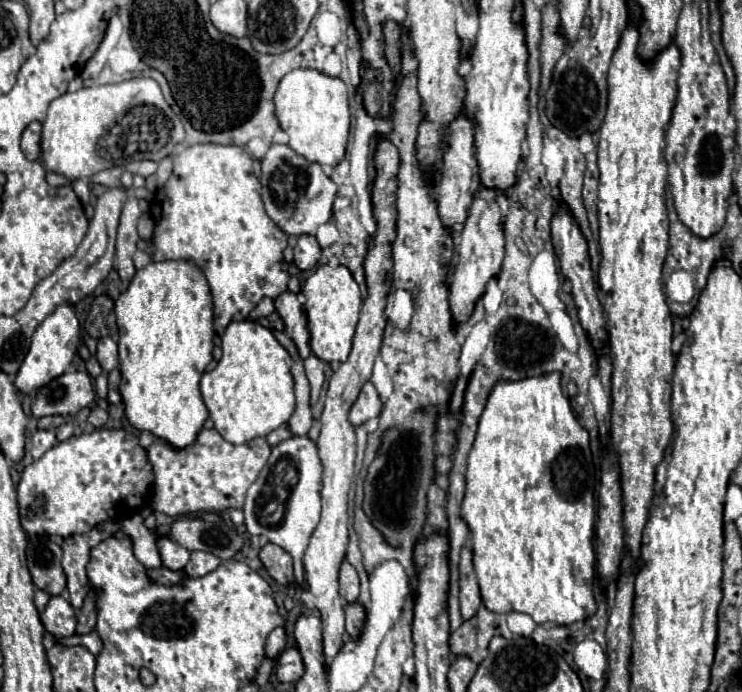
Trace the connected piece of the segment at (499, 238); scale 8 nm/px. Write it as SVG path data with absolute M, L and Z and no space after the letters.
M479 188L475 192L475 198L469 206L469 216L465 220L465 228L461 234L459 244L459 258L453 268L451 280L449 280L449 304L455 320L467 320L475 300L485 292L487 282L499 274L501 262L505 252L505 232L501 224L501 210L499 210L499 190L497 188Z

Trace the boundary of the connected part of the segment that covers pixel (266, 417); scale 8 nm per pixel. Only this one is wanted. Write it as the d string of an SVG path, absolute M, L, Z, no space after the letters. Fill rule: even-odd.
M233 322L223 334L223 356L217 368L201 378L203 402L215 424L215 430L231 444L249 444L255 438L265 438L275 428L283 426L293 410L293 358L283 348L269 328L259 322Z

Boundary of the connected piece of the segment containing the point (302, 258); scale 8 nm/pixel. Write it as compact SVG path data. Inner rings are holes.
M301 236L297 246L293 248L295 252L295 266L299 270L309 270L317 264L317 260L321 258L321 248L315 236Z

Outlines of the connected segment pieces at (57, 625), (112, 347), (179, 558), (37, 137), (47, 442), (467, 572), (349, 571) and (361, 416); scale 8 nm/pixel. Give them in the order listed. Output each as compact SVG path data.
M53 596L43 612L43 618L41 618L45 630L53 636L53 638L65 638L65 636L71 636L75 634L75 624L77 624L77 618L75 618L75 610L73 606L61 598L61 596Z
M101 338L97 344L97 360L105 372L111 372L119 366L119 352L117 342L111 338Z
M167 536L157 540L157 548L159 548L159 554L161 554L163 566L169 568L169 570L175 570L175 572L183 570L185 564L189 562L189 552Z
M31 122L21 138L21 150L29 160L39 160L39 142L41 142L41 122Z
M37 430L31 438L31 456L37 460L41 458L49 448L53 448L57 444L57 438L51 430Z
M465 546L463 552L461 552L459 584L461 584L461 592L459 592L461 616L463 616L463 620L469 620L477 614L479 606L483 604L479 584L477 584L477 578L475 578L475 570L473 570L473 562L471 562L471 548L469 546Z
M343 562L339 572L339 594L347 604L357 602L359 598L359 578L355 568L349 562Z
M367 382L363 388L361 388L361 394L359 398L355 400L355 404L351 406L351 412L349 412L349 422L353 426L361 426L365 424L367 420L371 418L377 418L381 414L381 400L379 400L379 394L375 390L375 386L371 382Z

